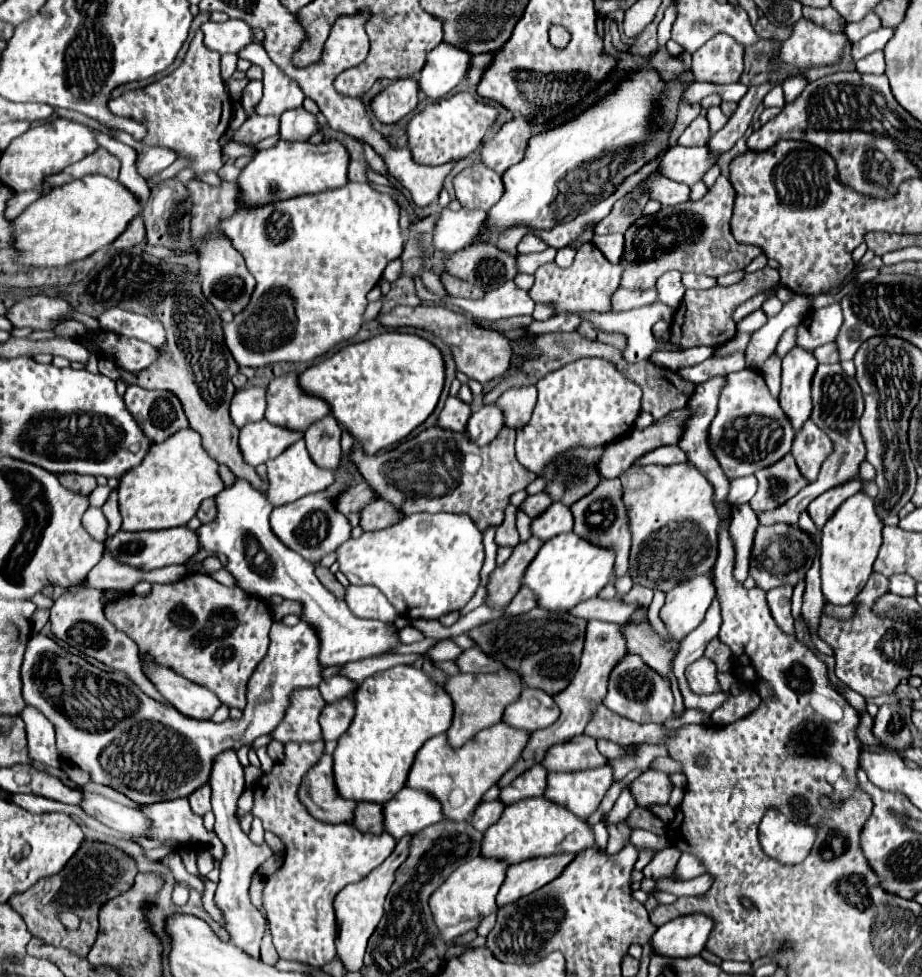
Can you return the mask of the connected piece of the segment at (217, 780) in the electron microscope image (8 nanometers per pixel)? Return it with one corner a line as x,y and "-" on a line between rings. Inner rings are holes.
222,751
222,755
214,759
214,767
210,773
210,787
212,787
212,811
216,815
214,829
220,841
226,845
226,855
220,863
220,881
218,881
214,901
216,901
216,907
222,911
230,941
252,959
260,959
260,943
266,935
268,921
264,913
256,909
250,901
250,879
252,879
252,871
258,869
272,855
272,849
268,845
254,845
248,839
248,835
242,833
238,825
236,801
240,793
244,791
244,773
242,773
242,765
238,761
236,751

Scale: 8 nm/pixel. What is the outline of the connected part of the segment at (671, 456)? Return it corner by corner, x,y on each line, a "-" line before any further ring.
666,445
666,447
658,447
650,453
646,453
644,457
640,457
636,463
638,465
674,465
674,463
684,463
686,459
686,451
680,451
678,445

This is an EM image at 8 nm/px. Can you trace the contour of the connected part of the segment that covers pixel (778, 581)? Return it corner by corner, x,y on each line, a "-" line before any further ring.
788,523
776,525
758,525
754,535
754,545
750,553
750,571
748,575
756,581
756,587
770,591
780,585
796,585
806,577
806,571
812,567
818,545
816,541
802,531
798,525
790,527

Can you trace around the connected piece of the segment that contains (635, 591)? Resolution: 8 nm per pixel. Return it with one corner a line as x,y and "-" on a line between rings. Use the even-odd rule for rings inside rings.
634,585
634,587
632,587
632,591
626,595
626,603
650,605
650,603
652,603
652,597
654,597
654,591
652,591
652,589
646,589
646,587

